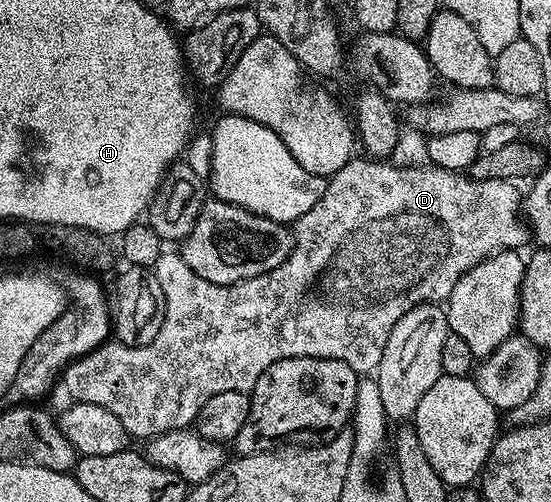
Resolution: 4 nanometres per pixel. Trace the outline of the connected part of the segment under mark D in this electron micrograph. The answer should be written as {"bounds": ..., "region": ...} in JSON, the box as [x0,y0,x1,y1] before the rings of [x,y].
{"bounds":[61,159,529,439],"region":[[[352,159],[349,163],[345,163],[345,167],[341,167],[341,171],[337,171],[329,178],[325,191],[321,195],[321,199],[317,201],[315,206],[309,211],[305,211],[305,215],[301,215],[293,223],[293,232],[295,234],[295,246],[289,255],[289,259],[285,259],[285,263],[281,263],[281,267],[277,267],[273,271],[269,271],[265,275],[257,275],[253,279],[245,279],[239,281],[235,285],[218,285],[217,283],[209,283],[205,279],[201,279],[201,275],[197,275],[193,271],[193,267],[189,267],[189,263],[185,263],[185,259],[178,252],[171,253],[165,251],[157,259],[157,263],[153,266],[153,270],[157,277],[158,283],[161,283],[161,290],[164,291],[165,312],[164,322],[161,323],[160,330],[151,342],[145,343],[144,346],[125,346],[116,339],[108,340],[106,343],[88,353],[86,357],[77,357],[61,374],[61,385],[67,388],[67,393],[71,396],[70,400],[75,403],[93,403],[97,407],[105,407],[105,411],[113,411],[113,415],[117,415],[117,419],[121,419],[121,427],[125,427],[125,431],[132,437],[143,437],[142,439],[150,439],[159,437],[162,433],[172,433],[174,429],[186,429],[194,426],[195,416],[197,411],[201,411],[201,407],[205,407],[205,403],[209,403],[209,399],[213,399],[213,395],[222,395],[224,391],[241,391],[242,393],[250,393],[251,388],[257,383],[257,379],[261,379],[261,375],[269,368],[273,367],[273,363],[277,363],[281,359],[293,359],[294,357],[324,357],[325,359],[341,359],[345,363],[349,363],[349,367],[353,367],[353,371],[360,375],[371,375],[376,372],[381,363],[381,355],[385,351],[385,343],[389,343],[389,331],[393,331],[393,327],[397,323],[397,319],[401,319],[401,315],[408,313],[415,305],[425,305],[428,303],[443,303],[446,302],[447,297],[453,291],[453,287],[457,287],[457,279],[461,279],[461,275],[466,269],[471,269],[477,262],[483,261],[491,254],[499,252],[500,249],[514,249],[516,251],[522,250],[522,245],[529,241],[529,229],[523,221],[519,218],[519,209],[521,213],[521,189],[519,189],[514,180],[497,179],[475,179],[468,176],[466,172],[456,171],[454,169],[442,169],[437,165],[430,163],[422,163],[423,165],[415,165],[412,169],[398,169],[395,165],[387,165],[391,163],[384,163],[379,159],[366,159],[367,161],[359,161],[359,159]]]}

